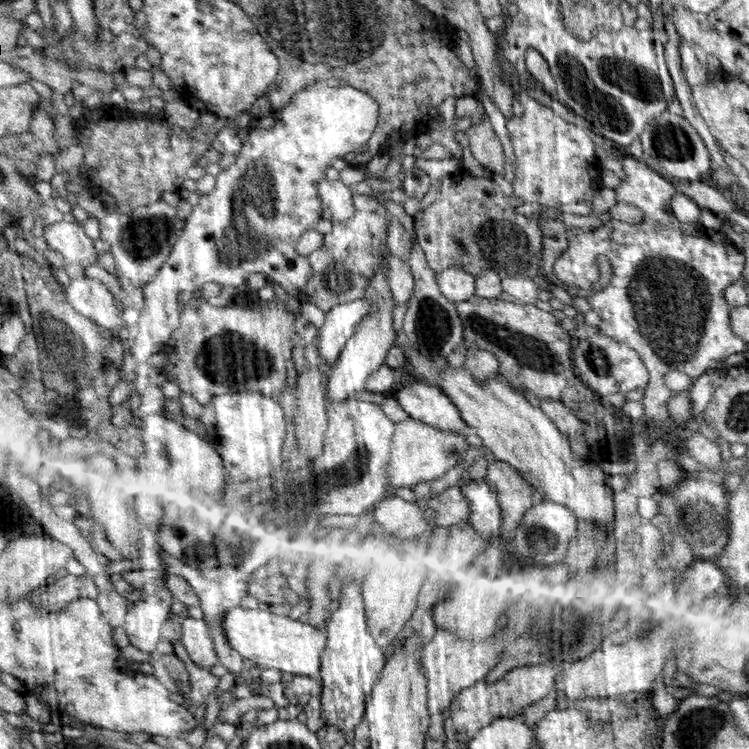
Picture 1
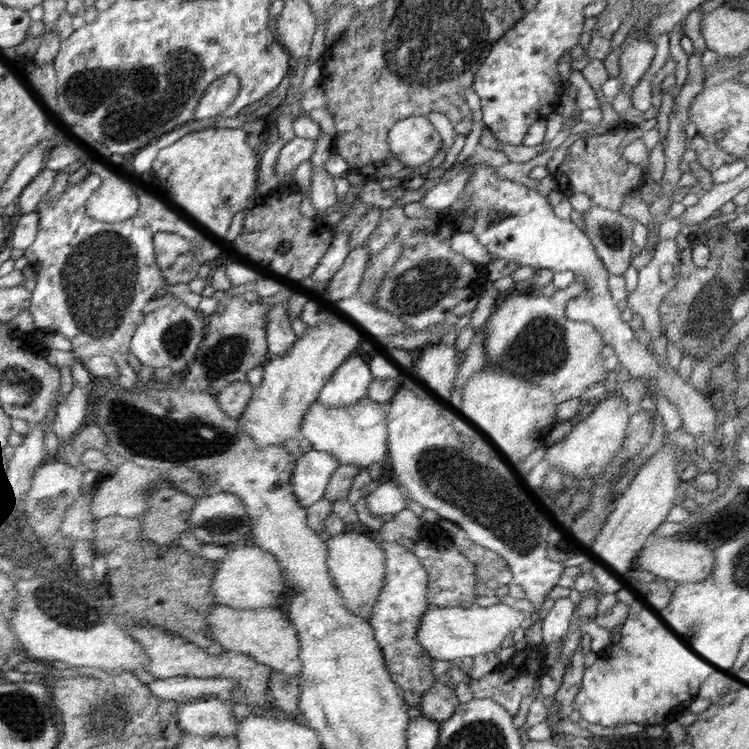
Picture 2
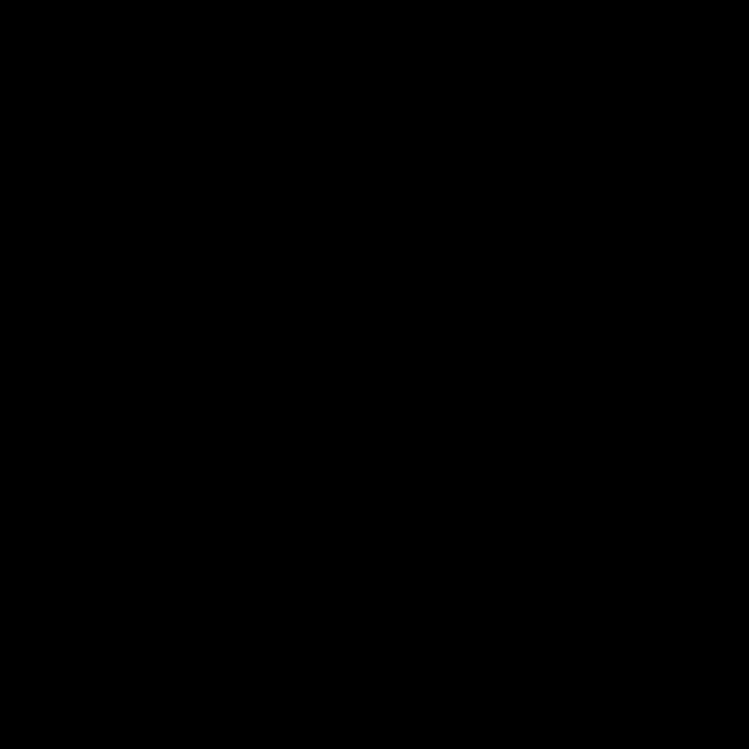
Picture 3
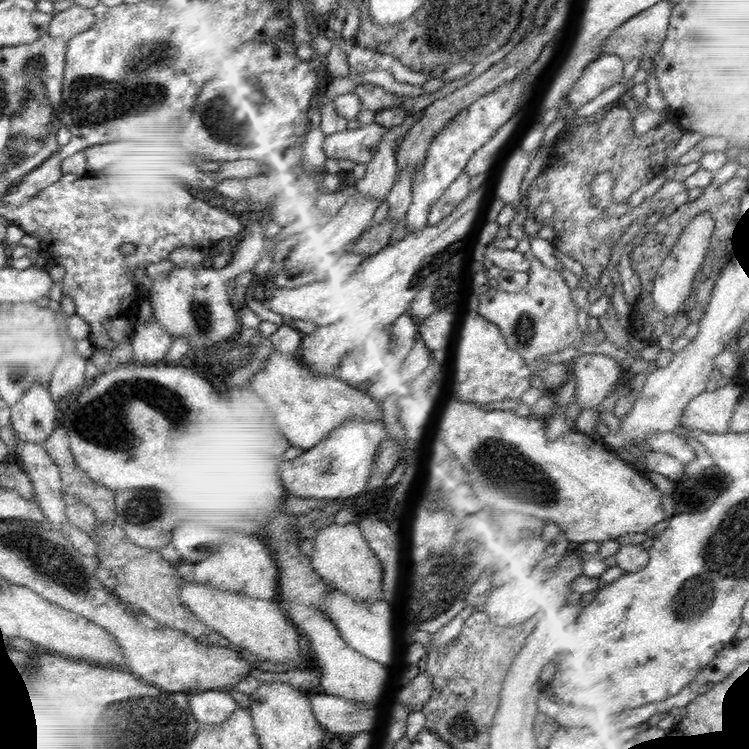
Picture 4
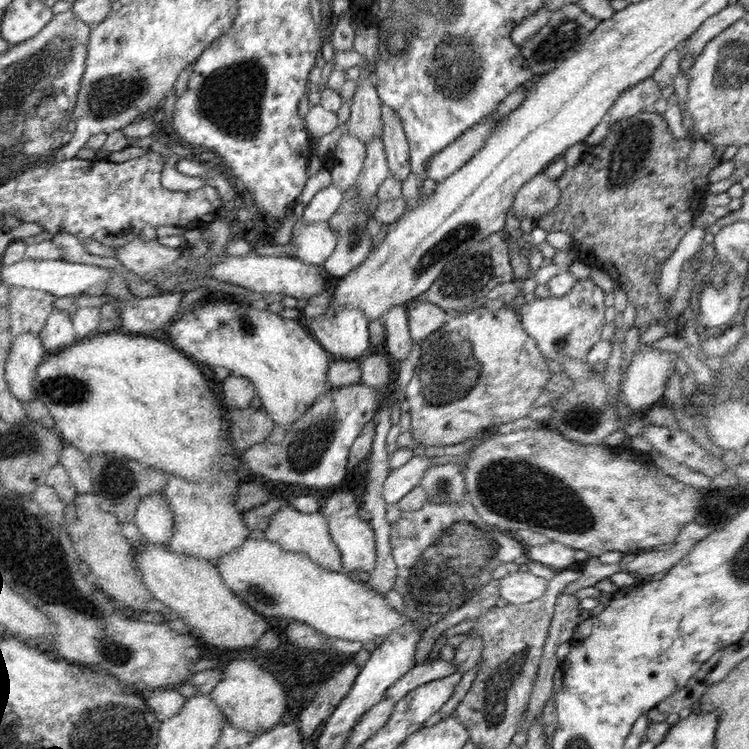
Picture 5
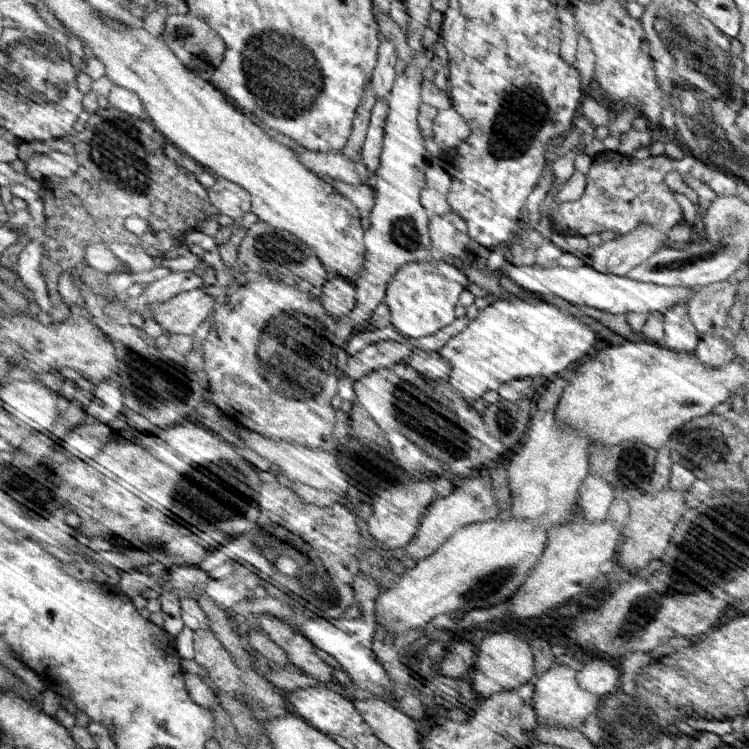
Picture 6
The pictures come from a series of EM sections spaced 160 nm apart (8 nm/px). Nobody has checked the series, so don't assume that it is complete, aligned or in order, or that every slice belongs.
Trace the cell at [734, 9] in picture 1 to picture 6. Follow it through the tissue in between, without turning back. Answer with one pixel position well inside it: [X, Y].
[718, 7]

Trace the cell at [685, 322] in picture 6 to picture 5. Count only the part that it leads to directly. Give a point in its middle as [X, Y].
[59, 334]

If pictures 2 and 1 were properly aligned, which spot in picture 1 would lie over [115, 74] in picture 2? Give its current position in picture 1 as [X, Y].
[625, 68]

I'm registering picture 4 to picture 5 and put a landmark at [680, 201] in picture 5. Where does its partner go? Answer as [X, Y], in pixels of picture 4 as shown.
[646, 189]

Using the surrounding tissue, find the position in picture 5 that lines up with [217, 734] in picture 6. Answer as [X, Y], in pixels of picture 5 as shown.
[537, 713]

